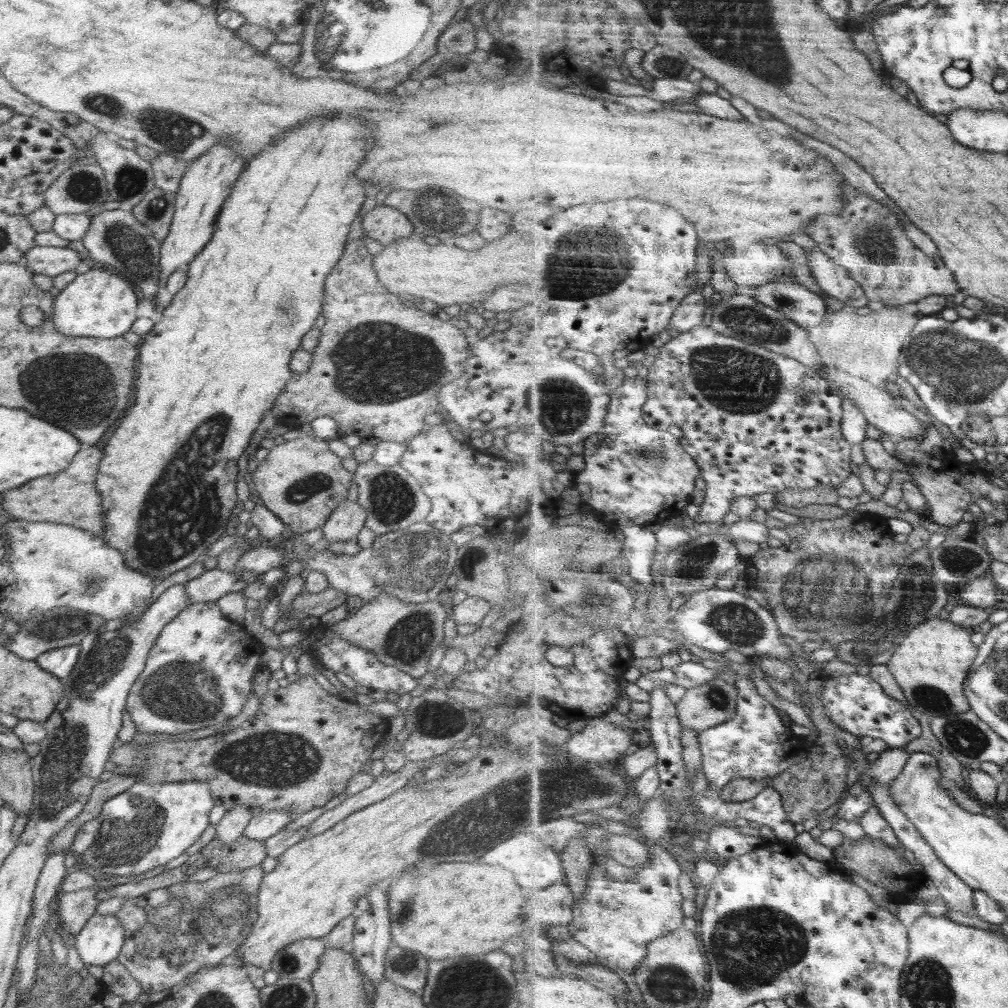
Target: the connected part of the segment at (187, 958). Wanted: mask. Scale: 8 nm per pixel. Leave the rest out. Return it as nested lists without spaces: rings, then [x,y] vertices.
[[[259,866],[220,872],[202,882],[187,881],[124,899],[116,916],[124,928],[120,964],[141,984],[142,992],[169,990],[200,968],[234,955],[256,922],[258,889],[264,872]]]

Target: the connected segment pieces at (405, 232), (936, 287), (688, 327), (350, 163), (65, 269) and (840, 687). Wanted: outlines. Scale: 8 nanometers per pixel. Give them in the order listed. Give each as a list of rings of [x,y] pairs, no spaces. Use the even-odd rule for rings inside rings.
[[[381,204],[364,216],[362,229],[382,245],[414,235],[413,225],[401,211]]]
[[[851,184],[842,187],[847,204],[839,214],[819,216],[807,234],[830,259],[846,268],[862,284],[868,298],[890,306],[910,304],[939,294],[958,294],[960,287],[954,272],[940,259],[929,256],[908,236],[898,214]]]
[[[700,290],[688,295],[682,305],[679,306],[679,310],[676,311],[669,329],[677,329],[686,333],[702,325],[704,316],[708,314],[706,301],[706,296]]]
[[[348,116],[348,118],[308,118],[306,124],[298,128],[290,128],[276,136],[272,144],[260,156],[246,162],[244,156],[234,151],[234,147],[220,139],[216,145],[210,147],[204,155],[190,161],[187,171],[182,175],[179,192],[175,194],[175,212],[170,233],[160,244],[161,277],[158,285],[166,286],[166,281],[172,272],[188,265],[185,285],[173,296],[168,307],[160,305],[158,294],[154,296],[156,310],[162,312],[163,317],[154,328],[142,337],[136,364],[136,380],[134,392],[136,399],[127,415],[118,422],[115,431],[104,442],[104,458],[98,466],[96,491],[100,491],[100,503],[104,509],[104,532],[100,536],[112,548],[120,551],[125,558],[126,565],[140,573],[144,573],[157,580],[168,578],[172,573],[190,566],[204,556],[206,550],[212,546],[225,532],[229,532],[229,518],[232,509],[238,502],[234,482],[238,481],[236,462],[232,458],[240,458],[248,450],[257,426],[264,416],[265,410],[270,410],[283,392],[287,382],[292,377],[290,359],[292,353],[300,348],[304,334],[307,334],[318,316],[322,313],[322,298],[324,298],[324,282],[328,272],[339,264],[342,259],[345,244],[350,233],[350,224],[358,218],[360,206],[366,200],[364,194],[364,180],[356,178],[356,170],[364,164],[364,156],[372,150],[372,130],[364,126],[364,120]]]
[[[36,245],[25,254],[27,266],[33,274],[56,277],[60,274],[75,272],[82,262],[76,250],[69,247],[45,247]]]
[[[853,674],[839,678],[829,677],[823,686],[821,700],[832,723],[853,736],[884,740],[891,749],[903,748],[916,743],[922,736],[922,724],[900,700],[886,694],[884,686],[870,675]]]

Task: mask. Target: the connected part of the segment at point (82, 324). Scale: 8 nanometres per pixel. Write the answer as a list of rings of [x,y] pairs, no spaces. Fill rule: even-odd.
[[[91,269],[63,288],[54,298],[52,322],[60,334],[70,337],[112,339],[123,337],[136,320],[136,305],[141,295],[127,280],[111,270]]]

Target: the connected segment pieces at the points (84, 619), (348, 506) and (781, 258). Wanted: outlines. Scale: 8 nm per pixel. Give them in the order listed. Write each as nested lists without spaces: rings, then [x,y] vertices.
[[[66,607],[50,610],[34,616],[26,622],[18,622],[19,630],[14,635],[8,634],[10,640],[4,642],[4,647],[8,647],[10,651],[16,653],[24,660],[35,660],[47,650],[52,650],[58,647],[79,645],[82,639],[90,632],[104,627],[108,620],[92,613],[85,613],[82,611],[75,611],[74,609],[67,609]]]
[[[343,500],[332,510],[328,520],[321,526],[323,539],[327,542],[344,542],[356,538],[365,526],[366,512],[357,502]]]
[[[778,242],[756,244],[746,252],[728,256],[725,262],[730,277],[747,291],[774,280],[796,279],[793,263],[785,257]]]

